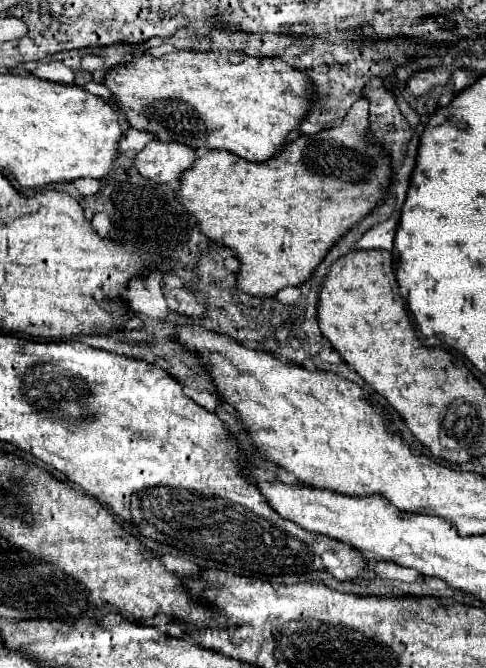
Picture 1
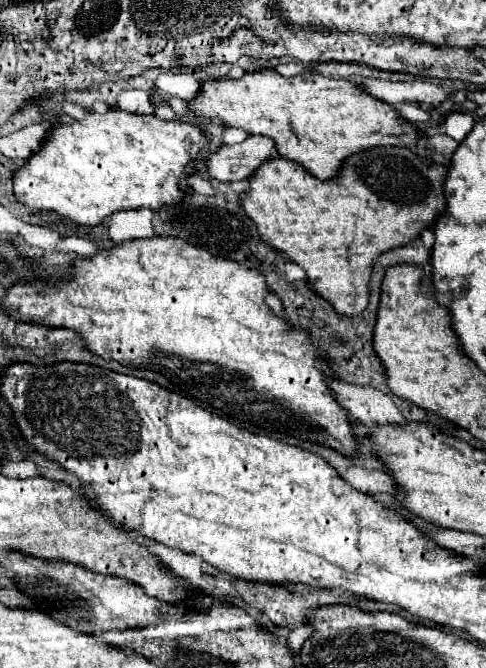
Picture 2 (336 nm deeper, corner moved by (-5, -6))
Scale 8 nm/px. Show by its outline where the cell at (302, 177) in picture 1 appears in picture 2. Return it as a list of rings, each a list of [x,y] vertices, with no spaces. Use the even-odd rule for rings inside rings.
[[[369,147],[349,155],[343,159],[341,171],[327,181],[319,181],[303,171],[303,167],[297,167],[297,163],[277,157],[267,159],[263,167],[249,177],[249,189],[241,195],[239,203],[259,229],[263,243],[305,269],[307,281],[317,295],[329,301],[341,315],[359,315],[367,307],[367,283],[377,255],[407,245],[445,211],[445,171],[443,165],[431,165],[405,147]]]

